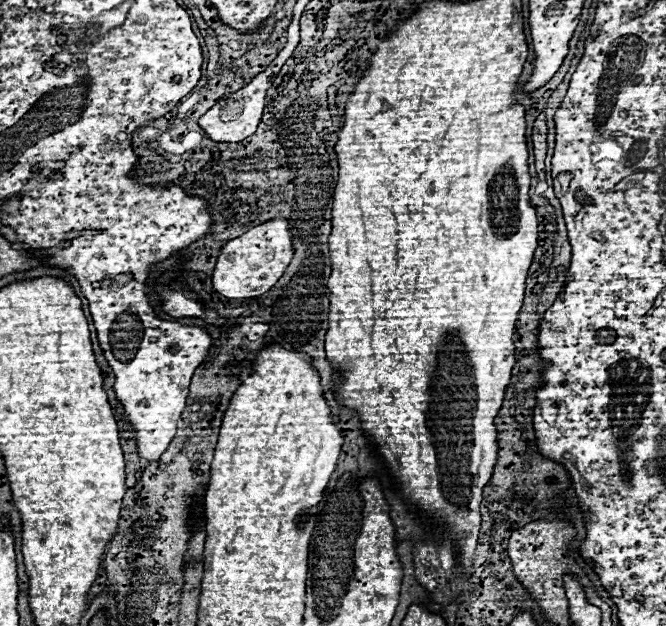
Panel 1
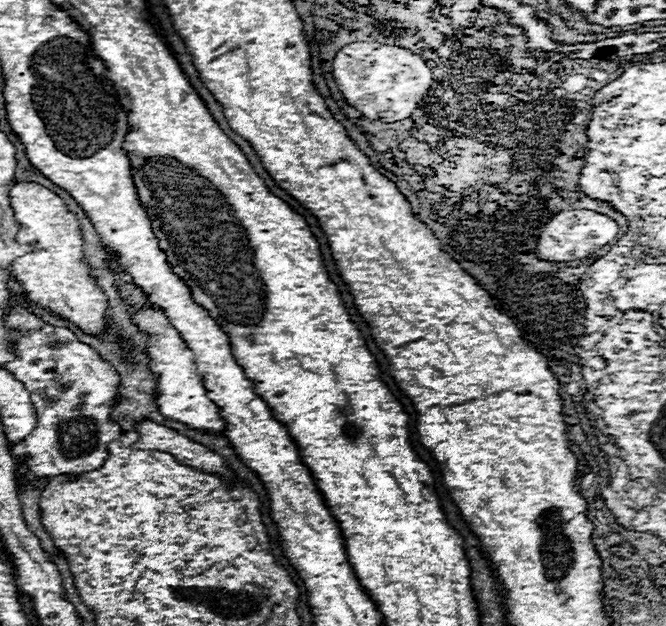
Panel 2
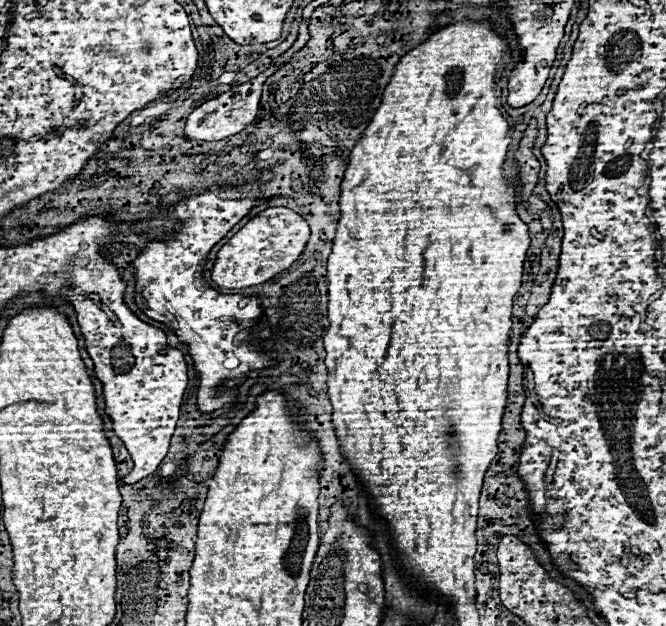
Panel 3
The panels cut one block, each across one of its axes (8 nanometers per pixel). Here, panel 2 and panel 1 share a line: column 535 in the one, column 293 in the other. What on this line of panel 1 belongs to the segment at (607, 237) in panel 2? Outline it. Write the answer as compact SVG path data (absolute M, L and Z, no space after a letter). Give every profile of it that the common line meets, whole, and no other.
M284 218L270 220L262 226L256 226L254 230L248 230L246 234L228 240L220 248L220 256L214 268L214 290L218 294L226 294L228 298L256 298L268 292L278 278L284 274L286 266L292 260L292 236L288 232L288 222Z

